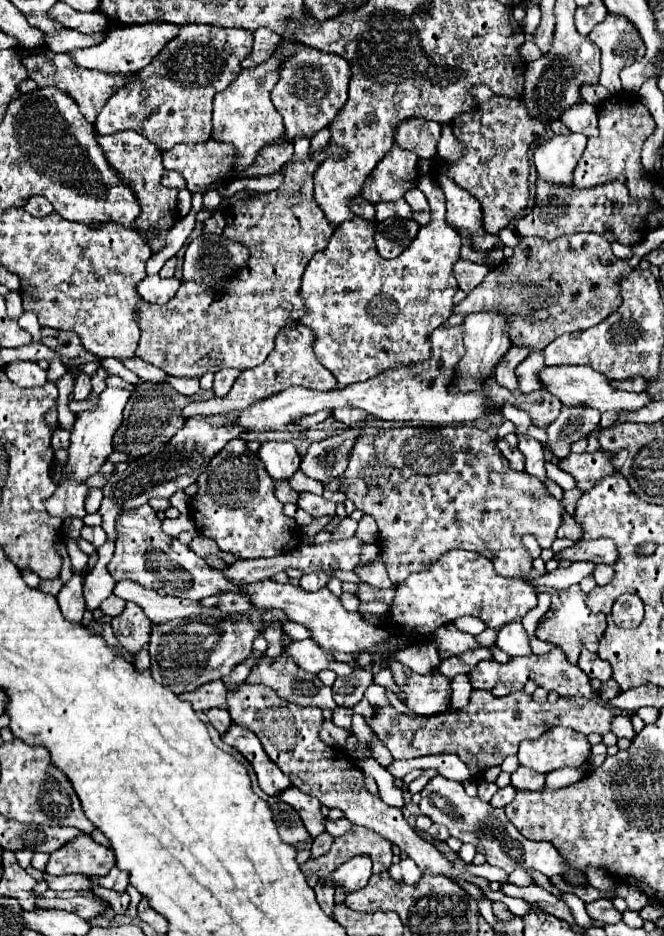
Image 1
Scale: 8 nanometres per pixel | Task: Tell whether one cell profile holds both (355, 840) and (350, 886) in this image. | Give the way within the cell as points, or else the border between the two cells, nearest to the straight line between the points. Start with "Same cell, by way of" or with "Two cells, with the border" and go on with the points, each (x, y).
Two cells, with the border (331, 874), (339, 866), (342, 866), (356, 855), (371, 857), (372, 873)

